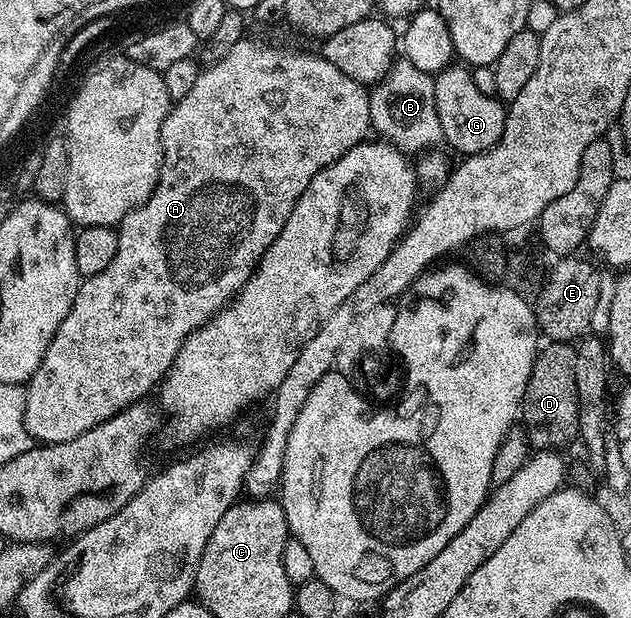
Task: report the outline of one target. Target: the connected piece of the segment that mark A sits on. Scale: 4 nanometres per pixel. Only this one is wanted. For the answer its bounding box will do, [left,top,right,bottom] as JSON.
[24,40,372,444]

